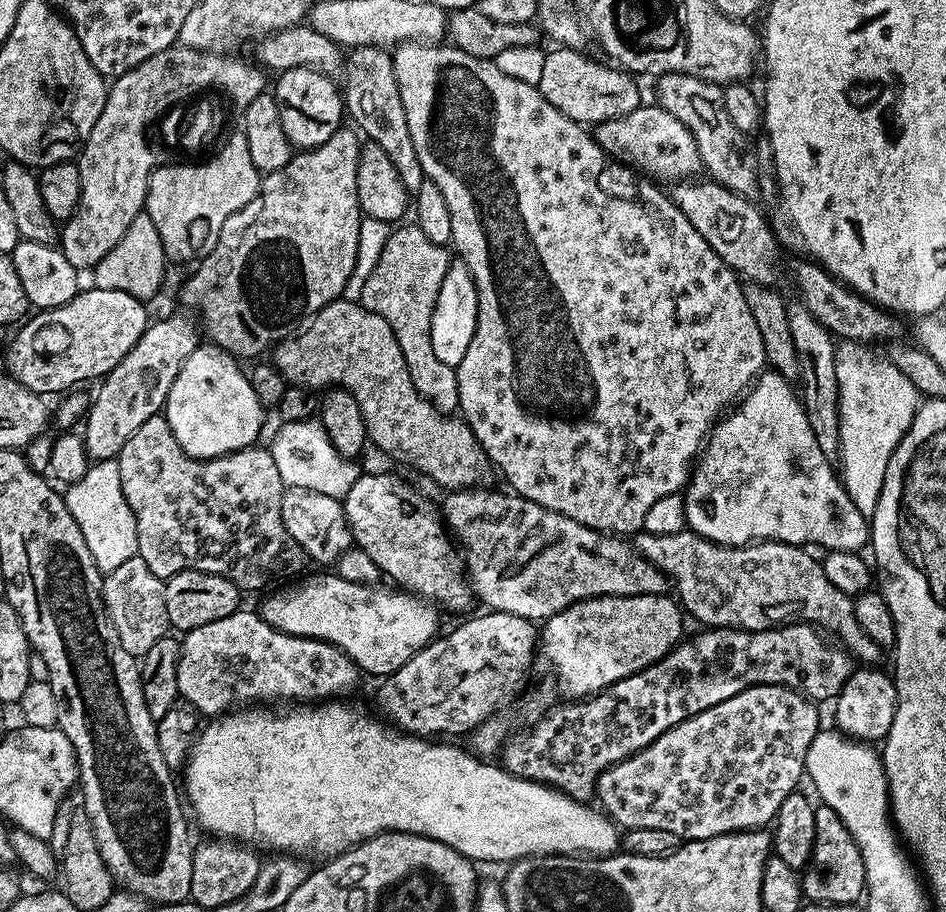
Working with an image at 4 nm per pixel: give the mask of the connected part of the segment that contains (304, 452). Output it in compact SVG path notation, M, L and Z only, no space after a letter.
M304 426L299 430L284 430L273 438L270 451L278 462L278 474L282 474L288 488L305 488L318 494L342 498L354 486L358 475L355 463L345 462L334 450L330 438L319 427Z

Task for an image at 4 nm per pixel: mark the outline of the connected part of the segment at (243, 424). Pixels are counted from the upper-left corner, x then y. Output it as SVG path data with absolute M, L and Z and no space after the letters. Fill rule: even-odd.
M204 342L194 350L194 354L186 358L182 370L178 370L178 376L174 378L174 384L170 386L162 415L168 420L170 430L174 430L178 446L182 446L182 450L186 450L186 454L196 460L225 456L243 448L251 448L259 441L256 439L264 428L266 409L258 402L258 394L254 394L254 386L250 386L245 369L240 369L236 364L239 364L237 357L217 348L211 342Z

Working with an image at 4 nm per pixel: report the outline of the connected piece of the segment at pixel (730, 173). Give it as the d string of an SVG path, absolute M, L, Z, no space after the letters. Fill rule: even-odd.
M667 72L655 77L656 100L659 107L664 108L688 130L698 146L703 169L715 183L721 184L740 196L755 197L759 190L756 173L756 153L749 137L730 122L730 114L726 114L724 89L721 85L711 84L702 78L694 78L690 74Z

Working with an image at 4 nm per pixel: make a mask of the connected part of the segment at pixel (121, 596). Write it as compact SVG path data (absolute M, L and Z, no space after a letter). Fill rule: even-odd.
M138 555L130 557L118 570L107 573L104 581L104 605L110 614L110 622L114 622L114 630L118 630L118 642L122 642L122 650L126 654L143 658L146 650L158 642L158 638L169 635L170 625L166 618L166 598L164 597L164 581L150 571L150 566L142 562Z

